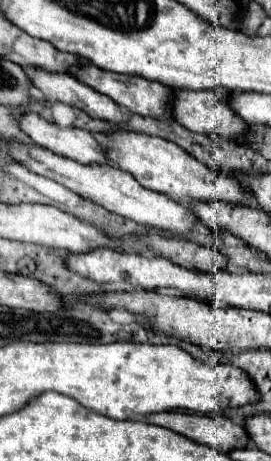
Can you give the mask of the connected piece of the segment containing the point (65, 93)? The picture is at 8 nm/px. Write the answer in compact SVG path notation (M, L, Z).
M32 67L32 69L24 69L24 71L26 71L32 87L36 91L40 91L46 99L74 105L74 107L86 111L94 119L104 119L104 121L112 121L112 123L122 123L128 119L128 115L124 115L110 97L96 93L94 89L86 87L78 79L72 79L68 73L50 73L40 67Z

